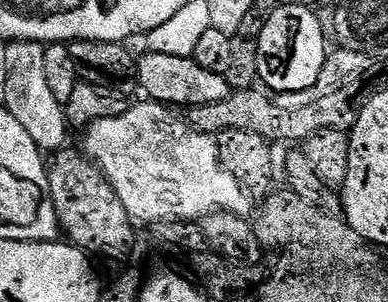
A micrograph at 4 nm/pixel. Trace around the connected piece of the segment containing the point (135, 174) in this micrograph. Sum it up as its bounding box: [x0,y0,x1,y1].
[85,102,252,221]

